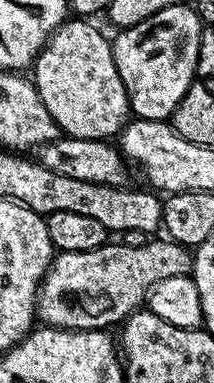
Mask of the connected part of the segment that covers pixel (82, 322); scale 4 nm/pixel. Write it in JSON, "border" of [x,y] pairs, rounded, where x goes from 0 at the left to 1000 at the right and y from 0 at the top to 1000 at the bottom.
{"border":[[[701,621],[687,637],[528,637],[500,632],[467,640],[449,653],[411,653],[407,658],[271,658],[252,671],[252,681],[234,689],[229,705],[215,708],[215,723],[196,728],[196,747],[178,757],[178,812],[168,817],[173,833],[201,849],[243,856],[332,856],[369,867],[374,862],[430,862],[453,856],[463,862],[514,862],[537,851],[565,849],[593,825],[650,812],[668,802],[673,786],[687,781],[692,765],[720,744],[766,736],[766,726],[822,726],[827,721],[883,721],[897,710],[897,658],[874,640],[818,637],[790,621],[752,621],[757,627],[720,627],[738,621]]]}

